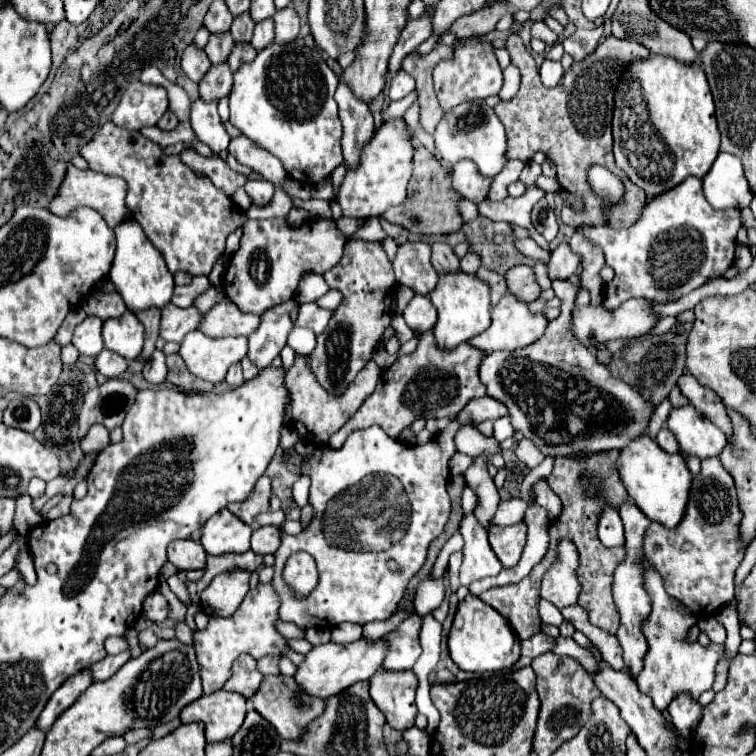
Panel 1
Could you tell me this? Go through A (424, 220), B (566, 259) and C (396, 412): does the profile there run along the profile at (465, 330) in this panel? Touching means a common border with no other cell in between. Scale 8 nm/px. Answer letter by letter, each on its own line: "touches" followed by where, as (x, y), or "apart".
A: apart
B: apart
C: touches (446, 350)

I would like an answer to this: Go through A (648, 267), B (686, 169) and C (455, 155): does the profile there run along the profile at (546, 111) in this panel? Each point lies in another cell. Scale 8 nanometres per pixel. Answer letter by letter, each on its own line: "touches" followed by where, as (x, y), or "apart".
A: touches (600, 204)
B: touches (611, 130)
C: touches (505, 131)

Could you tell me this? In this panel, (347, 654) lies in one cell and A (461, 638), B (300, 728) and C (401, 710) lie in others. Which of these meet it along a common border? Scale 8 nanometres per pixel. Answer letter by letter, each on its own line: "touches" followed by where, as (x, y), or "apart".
A: apart
B: touches (305, 691)
C: touches (374, 673)

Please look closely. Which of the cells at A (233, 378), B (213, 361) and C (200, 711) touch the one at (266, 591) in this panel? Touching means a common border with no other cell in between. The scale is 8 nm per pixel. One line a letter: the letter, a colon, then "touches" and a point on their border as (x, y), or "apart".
A: apart
B: apart
C: touches (212, 693)

